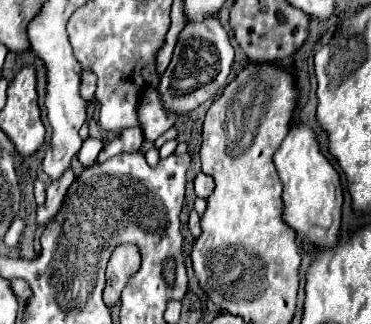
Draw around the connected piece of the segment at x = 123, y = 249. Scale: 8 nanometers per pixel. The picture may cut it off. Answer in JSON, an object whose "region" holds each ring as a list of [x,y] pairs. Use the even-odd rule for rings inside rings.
{"region":[[[121,245],[113,251],[107,265],[107,287],[103,297],[109,307],[113,307],[119,301],[123,287],[139,271],[139,267],[141,267],[141,255],[137,247]]]}

